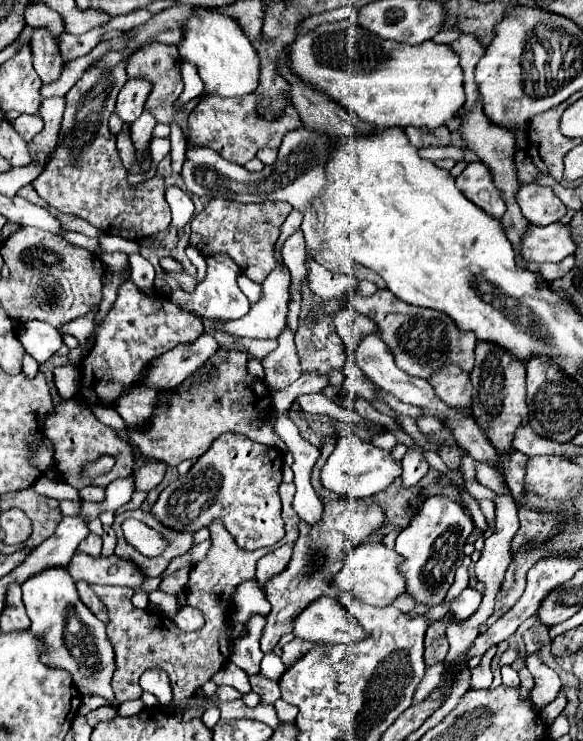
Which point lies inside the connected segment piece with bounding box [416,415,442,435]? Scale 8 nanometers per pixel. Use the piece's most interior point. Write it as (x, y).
(428, 424)

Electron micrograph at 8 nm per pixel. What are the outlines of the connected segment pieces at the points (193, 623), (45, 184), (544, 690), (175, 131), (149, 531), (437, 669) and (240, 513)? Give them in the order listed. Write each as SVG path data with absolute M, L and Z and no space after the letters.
M184 605L172 621L184 631L196 631L200 625L204 625L204 615L198 609L192 609L190 605Z
M180 3L170 7L146 25L134 29L136 37L124 51L106 53L92 69L88 69L82 79L66 93L66 111L60 125L58 147L44 165L42 173L32 181L36 193L56 207L62 213L72 213L90 221L94 227L106 231L106 235L120 235L124 239L142 239L154 233L162 233L170 227L170 207L164 199L164 177L150 177L150 181L130 185L128 171L122 165L122 159L116 149L116 137L108 129L108 117L114 111L116 95L124 81L128 79L124 69L126 53L132 53L136 47L156 39L160 43L178 43L184 35L182 27L188 21L188 13L196 13L198 5Z
M538 652L526 656L524 663L534 678L532 701L536 703L534 707L540 711L558 695L562 683L560 683L560 677L554 677L552 669L548 669L540 660Z
M176 123L170 124L170 156L172 169L176 175L180 175L185 159L187 141Z
M126 519L122 523L122 531L124 531L126 541L134 545L146 557L156 557L168 547L166 537L162 537L158 531L154 531L152 527L148 527L146 523L138 519Z
M439 662L436 665L427 668L426 674L422 683L417 687L414 697L413 703L419 704L424 701L428 695L438 686L442 672L444 670L444 663Z
M220 435L212 443L212 449L196 459L184 479L164 487L152 513L164 525L178 531L198 531L200 527L208 527L214 519L222 519L224 527L242 549L270 547L284 537L282 505L278 497L282 465L284 453L280 449L274 451L242 435Z

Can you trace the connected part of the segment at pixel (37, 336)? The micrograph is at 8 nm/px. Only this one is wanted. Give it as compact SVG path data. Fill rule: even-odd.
M36 319L20 325L18 339L20 339L22 347L38 363L44 363L46 359L50 359L64 345L62 333L58 329L52 329L52 325L44 323L44 321L36 321Z

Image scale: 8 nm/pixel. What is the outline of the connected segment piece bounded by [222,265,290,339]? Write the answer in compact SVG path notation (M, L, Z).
M280 265L264 279L264 297L242 319L228 321L222 329L250 339L278 337L288 315L290 275Z

